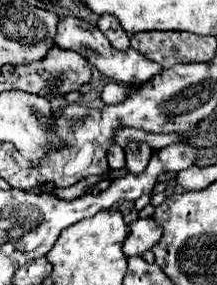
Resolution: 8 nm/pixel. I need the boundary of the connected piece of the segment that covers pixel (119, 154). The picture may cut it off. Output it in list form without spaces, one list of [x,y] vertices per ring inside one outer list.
[[[113,144],[109,150],[107,150],[107,160],[109,160],[109,166],[111,168],[125,168],[125,152],[121,146]]]

